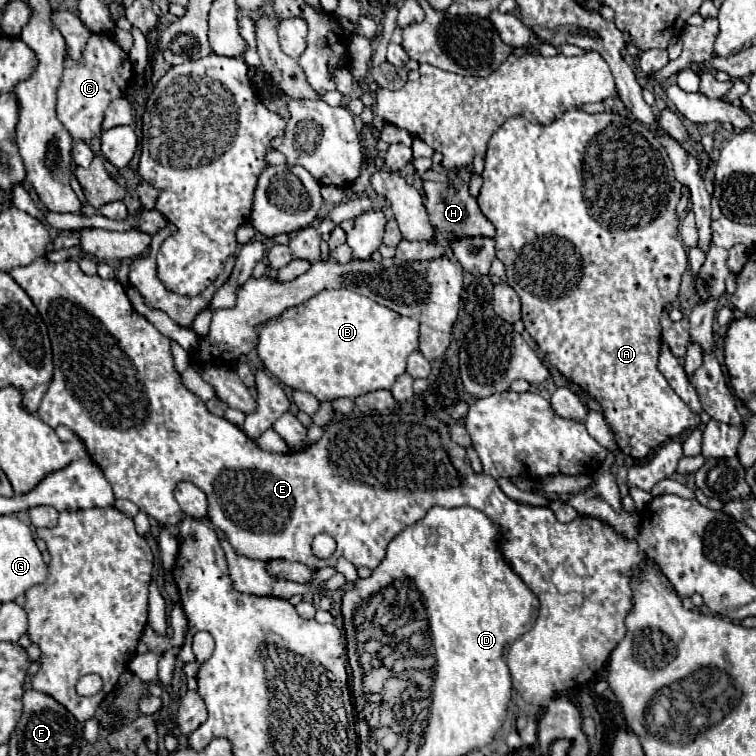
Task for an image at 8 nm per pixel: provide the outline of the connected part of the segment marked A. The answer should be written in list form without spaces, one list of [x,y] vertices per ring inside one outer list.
[[[567,110],[561,118],[553,120],[547,126],[531,124],[521,116],[509,118],[489,140],[487,154],[485,154],[485,170],[483,170],[483,186],[477,196],[479,208],[485,218],[495,226],[495,242],[497,242],[497,258],[507,268],[507,284],[519,294],[521,298],[521,320],[525,330],[537,342],[541,352],[547,356],[551,366],[555,366],[565,378],[581,386],[589,392],[601,406],[603,416],[615,434],[615,442],[621,452],[629,454],[635,460],[643,460],[651,450],[659,444],[667,442],[669,438],[679,436],[687,428],[699,428],[699,416],[689,410],[689,406],[673,392],[669,382],[657,370],[659,346],[661,346],[661,326],[659,316],[661,310],[677,300],[679,280],[687,268],[687,254],[681,242],[677,242],[677,220],[675,220],[675,206],[681,198],[681,184],[673,174],[673,166],[669,162],[669,154],[655,138],[655,134],[641,122],[631,120],[627,116],[619,116],[617,112],[601,112],[601,114],[587,114],[583,110]]]

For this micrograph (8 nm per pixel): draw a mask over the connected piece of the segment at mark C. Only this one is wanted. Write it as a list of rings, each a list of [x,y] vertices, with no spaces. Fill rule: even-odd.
[[[91,34],[79,60],[65,56],[65,70],[57,92],[57,116],[75,140],[91,140],[101,132],[103,112],[111,100],[125,96],[133,80],[129,52],[117,46],[109,34]]]

